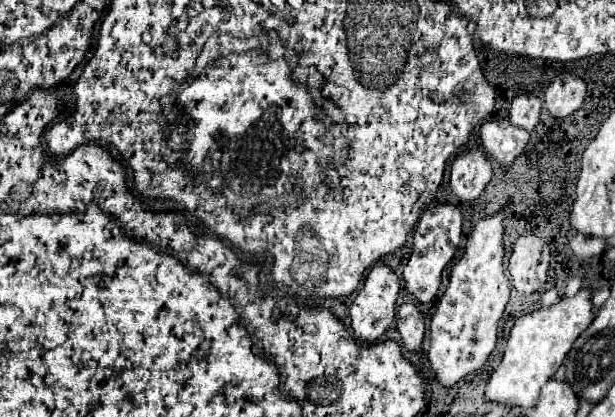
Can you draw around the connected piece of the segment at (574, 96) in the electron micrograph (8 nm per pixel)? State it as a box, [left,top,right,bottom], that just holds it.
[544,77,586,119]

